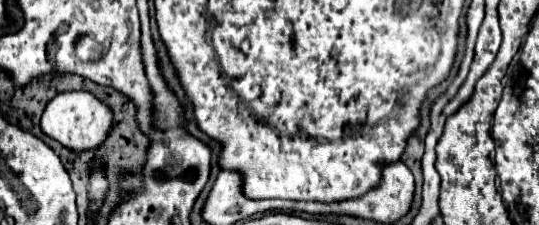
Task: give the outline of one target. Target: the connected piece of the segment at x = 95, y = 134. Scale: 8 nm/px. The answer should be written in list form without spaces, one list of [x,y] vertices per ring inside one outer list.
[[[66,91],[62,95],[56,95],[46,105],[40,119],[42,133],[74,153],[100,149],[106,143],[112,125],[114,125],[114,117],[110,107],[106,107],[106,103],[96,99],[94,95],[88,95],[88,91]]]

